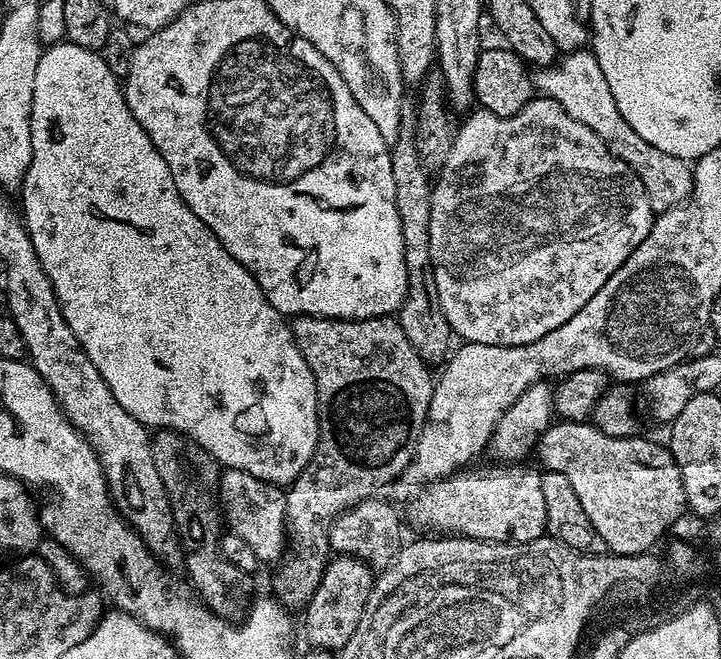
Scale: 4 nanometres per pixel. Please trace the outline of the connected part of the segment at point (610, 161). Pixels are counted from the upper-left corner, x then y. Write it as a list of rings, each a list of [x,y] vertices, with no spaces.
[[[533,98],[513,116],[490,114],[490,110],[481,107],[465,116],[468,117],[465,120],[463,117],[456,129],[450,158],[446,158],[432,186],[430,258],[434,266],[434,282],[438,286],[438,302],[442,306],[442,314],[446,314],[446,322],[461,341],[490,346],[522,346],[542,338],[542,334],[550,334],[550,330],[558,330],[562,322],[570,322],[570,318],[574,318],[574,314],[578,314],[578,310],[582,310],[582,306],[586,306],[586,302],[590,302],[590,298],[606,286],[610,274],[614,274],[614,270],[618,270],[618,266],[622,266],[622,262],[626,262],[626,258],[630,258],[632,251],[650,234],[654,213],[636,171],[619,160],[602,142],[602,138],[590,130],[590,126],[572,118],[562,106],[558,106],[558,102]]]

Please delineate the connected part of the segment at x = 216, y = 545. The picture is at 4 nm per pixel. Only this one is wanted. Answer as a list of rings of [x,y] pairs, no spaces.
[[[160,430],[152,436],[152,453],[154,454],[154,466],[158,470],[158,478],[162,478],[162,486],[168,495],[172,517],[176,523],[176,532],[180,535],[182,568],[183,571],[188,571],[189,578],[187,577],[187,579],[190,581],[195,595],[220,616],[235,617],[234,614],[239,612],[242,600],[246,599],[245,601],[247,601],[249,599],[248,587],[251,586],[253,577],[247,572],[238,570],[238,566],[230,566],[230,562],[226,562],[226,558],[220,549],[220,537],[222,535],[222,529],[220,529],[220,524],[222,528],[221,465],[217,464],[209,452],[202,450],[202,446],[198,446],[182,433],[171,430]]]

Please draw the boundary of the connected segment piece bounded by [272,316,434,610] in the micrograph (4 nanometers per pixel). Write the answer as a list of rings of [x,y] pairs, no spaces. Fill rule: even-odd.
[[[298,316],[291,321],[292,333],[296,339],[298,350],[302,350],[302,358],[310,366],[316,382],[316,393],[320,399],[320,437],[316,443],[316,449],[312,455],[312,461],[302,470],[302,474],[297,480],[293,480],[286,492],[286,512],[288,514],[288,539],[290,541],[290,551],[275,565],[276,577],[272,580],[272,588],[275,599],[279,600],[285,608],[289,610],[307,609],[308,603],[312,600],[313,594],[318,590],[318,586],[324,577],[324,571],[330,563],[330,543],[329,532],[332,529],[332,521],[337,516],[342,515],[347,508],[353,508],[363,500],[375,497],[379,488],[387,489],[395,480],[398,474],[412,460],[412,455],[416,453],[416,447],[422,434],[422,426],[426,422],[426,414],[430,410],[430,398],[432,397],[432,386],[434,376],[429,365],[414,350],[410,338],[402,330],[399,319],[392,316],[379,316],[369,320],[335,320],[325,316]]]

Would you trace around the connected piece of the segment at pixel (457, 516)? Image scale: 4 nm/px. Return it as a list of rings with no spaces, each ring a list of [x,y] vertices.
[[[512,462],[507,466],[496,466],[500,468],[492,468],[489,472],[468,472],[472,470],[461,470],[452,473],[445,480],[436,480],[429,488],[424,488],[422,494],[418,494],[407,505],[406,520],[409,525],[412,524],[417,528],[420,534],[451,534],[456,538],[471,538],[473,540],[488,540],[492,544],[525,544],[526,542],[534,542],[539,536],[545,535],[548,531],[548,523],[546,522],[546,493],[542,490],[542,475],[539,471],[535,472],[532,468],[523,468],[525,465],[520,462]]]

